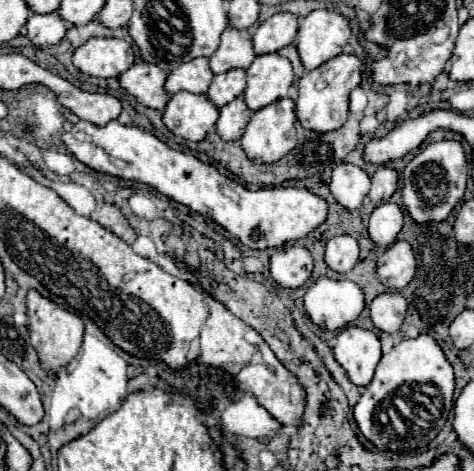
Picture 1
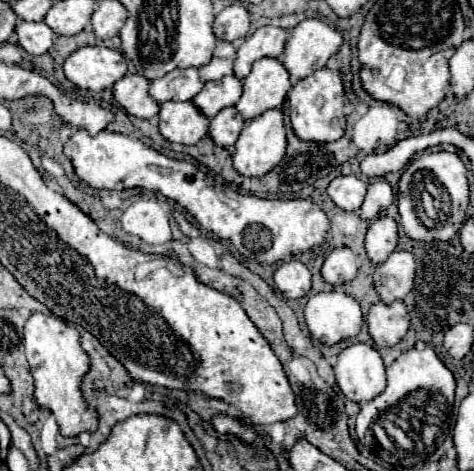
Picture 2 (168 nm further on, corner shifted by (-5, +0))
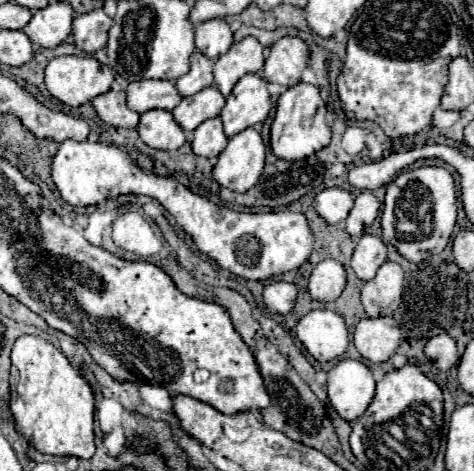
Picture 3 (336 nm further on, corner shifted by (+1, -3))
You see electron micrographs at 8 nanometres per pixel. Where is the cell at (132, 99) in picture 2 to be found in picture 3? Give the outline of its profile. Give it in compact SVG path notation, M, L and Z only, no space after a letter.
M108 90L92 100L92 106L96 108L98 116L112 126L122 126L122 128L136 128L140 114L130 110L126 104L126 92L116 92Z

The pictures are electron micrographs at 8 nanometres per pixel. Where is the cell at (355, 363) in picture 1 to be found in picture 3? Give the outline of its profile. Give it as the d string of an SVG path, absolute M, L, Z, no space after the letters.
M352 358L340 360L328 372L328 400L348 422L362 416L374 398L376 382L370 368Z

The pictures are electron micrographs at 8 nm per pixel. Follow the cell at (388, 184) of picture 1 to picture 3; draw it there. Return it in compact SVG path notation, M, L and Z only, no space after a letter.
M370 190L360 192L356 196L354 208L350 210L350 214L346 218L346 232L350 236L362 236L364 230L376 220L378 212L380 212L378 198Z

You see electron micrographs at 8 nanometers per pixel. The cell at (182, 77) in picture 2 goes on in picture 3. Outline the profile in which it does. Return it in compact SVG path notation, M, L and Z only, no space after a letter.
M138 80L130 82L126 88L128 106L142 114L154 108L172 110L180 104L182 96L176 90L176 80Z

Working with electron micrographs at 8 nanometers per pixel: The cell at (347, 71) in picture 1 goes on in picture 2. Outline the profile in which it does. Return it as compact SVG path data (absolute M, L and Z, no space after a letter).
M324 67L300 79L288 93L288 109L290 109L290 125L298 139L314 141L314 143L338 141L346 127L344 85L342 85L340 73Z

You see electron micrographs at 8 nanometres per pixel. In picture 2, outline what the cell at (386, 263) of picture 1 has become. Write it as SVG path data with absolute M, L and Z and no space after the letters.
M394 251L386 263L374 271L374 289L382 303L390 305L396 299L404 299L414 287L416 263L408 251Z

